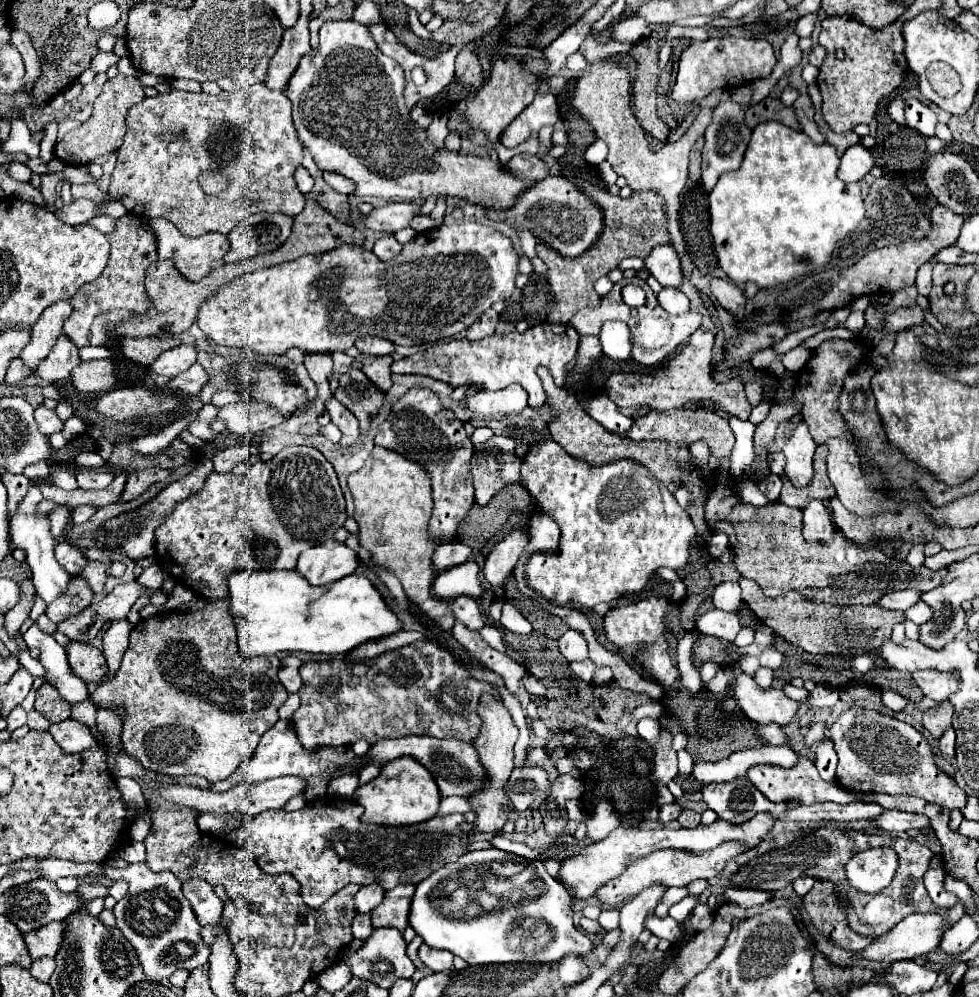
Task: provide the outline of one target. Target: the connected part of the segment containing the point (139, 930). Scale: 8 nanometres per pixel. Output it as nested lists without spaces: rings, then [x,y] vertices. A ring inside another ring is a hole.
[[[133,863],[127,869],[103,865],[103,871],[111,879],[123,879],[129,883],[127,895],[117,901],[113,913],[119,931],[135,949],[147,979],[161,981],[163,977],[171,977],[177,969],[193,971],[207,963],[209,947],[201,941],[201,925],[181,891],[177,875],[171,871],[155,873],[145,863]],[[171,947],[175,947],[175,951],[171,951]]]

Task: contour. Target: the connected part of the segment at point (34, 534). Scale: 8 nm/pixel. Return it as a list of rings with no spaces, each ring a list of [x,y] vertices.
[[[31,483],[27,497],[23,499],[19,511],[15,517],[11,517],[9,525],[11,525],[11,539],[13,539],[13,547],[25,549],[27,553],[27,563],[33,571],[31,581],[35,585],[37,595],[45,601],[51,603],[53,599],[57,599],[57,595],[61,595],[61,591],[65,591],[65,583],[69,583],[71,575],[67,571],[63,571],[63,567],[57,563],[57,559],[53,557],[53,535],[49,533],[49,521],[45,517],[35,515],[35,507],[39,505],[39,501],[43,501],[43,495],[37,487],[37,483]]]

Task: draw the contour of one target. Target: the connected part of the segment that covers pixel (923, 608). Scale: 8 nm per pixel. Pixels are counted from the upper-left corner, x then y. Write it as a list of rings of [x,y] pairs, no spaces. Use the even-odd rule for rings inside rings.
[[[919,601],[917,605],[911,607],[911,611],[907,611],[907,617],[909,617],[911,621],[915,621],[917,625],[923,625],[923,623],[927,623],[927,621],[933,617],[933,611],[931,611],[931,607],[929,607],[927,603]]]

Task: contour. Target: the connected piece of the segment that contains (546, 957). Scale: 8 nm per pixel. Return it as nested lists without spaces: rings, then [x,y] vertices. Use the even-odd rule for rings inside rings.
[[[499,849],[469,851],[459,861],[441,867],[439,871],[417,883],[415,895],[411,899],[409,925],[427,945],[447,949],[453,955],[465,959],[469,965],[519,961],[553,963],[567,953],[590,953],[593,950],[591,939],[573,925],[573,901],[557,879],[545,873],[545,869],[533,869],[531,875],[535,875],[535,879],[541,883],[539,891],[521,889],[519,885],[515,885],[513,877],[525,877],[529,865],[533,865],[533,861]],[[501,877],[509,879],[509,893],[505,891],[505,883],[501,881]],[[479,891],[495,895],[503,901],[503,907],[467,917],[465,909],[471,905],[471,897]],[[513,897],[521,899],[517,901]]]

